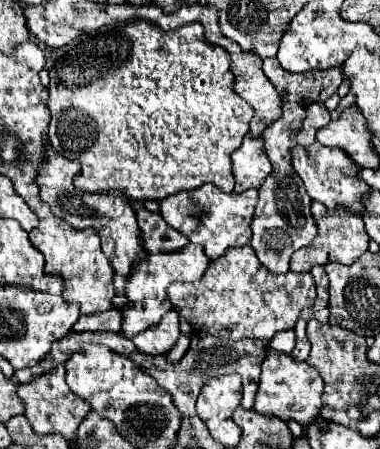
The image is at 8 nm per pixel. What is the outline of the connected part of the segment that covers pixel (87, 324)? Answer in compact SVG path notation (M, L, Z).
M111 308L109 312L95 312L93 316L81 316L77 320L77 324L73 326L75 332L83 332L83 330L111 330L111 332L119 332L121 334L121 322L123 322L123 312L117 308Z

